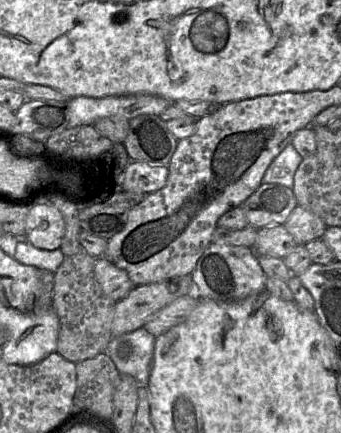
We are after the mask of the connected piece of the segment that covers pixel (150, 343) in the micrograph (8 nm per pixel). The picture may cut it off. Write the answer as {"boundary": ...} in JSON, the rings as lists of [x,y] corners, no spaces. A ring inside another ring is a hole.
{"boundary":[[[144,327],[113,337],[105,352],[113,361],[120,374],[134,377],[139,384],[148,382],[153,362],[156,337]],[[123,343],[132,345],[132,352],[128,357],[118,355],[119,347]]]}

